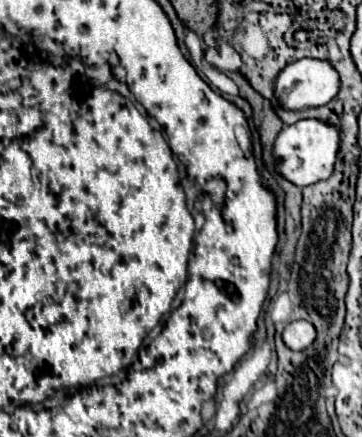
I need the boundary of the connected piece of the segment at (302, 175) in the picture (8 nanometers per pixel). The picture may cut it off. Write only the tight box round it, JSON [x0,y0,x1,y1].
[274,120,340,188]

